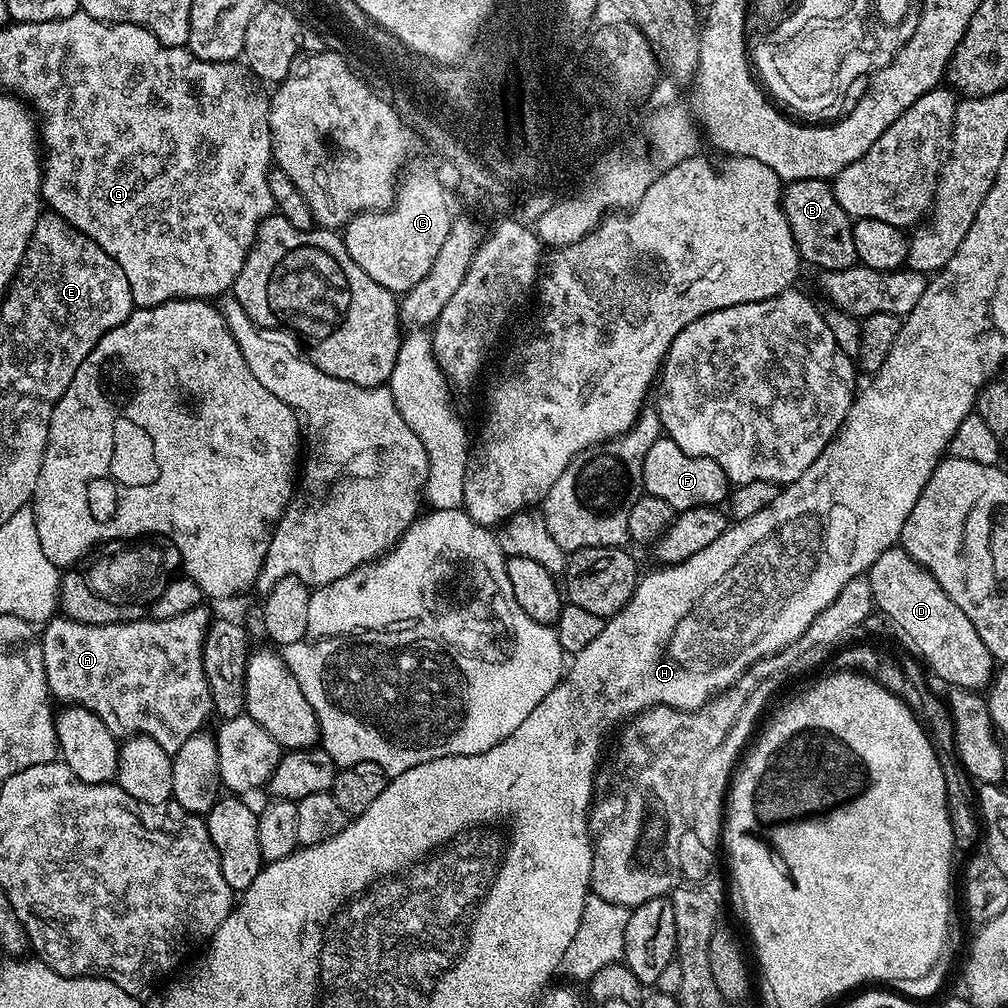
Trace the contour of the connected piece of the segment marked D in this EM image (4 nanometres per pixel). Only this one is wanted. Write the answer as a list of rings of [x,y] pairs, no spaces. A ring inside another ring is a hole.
[[[897,546],[882,553],[866,575],[870,582],[873,605],[916,647],[917,654],[928,663],[929,673],[932,671],[938,679],[945,680],[945,685],[953,688],[984,690],[991,685],[994,679],[994,661],[990,650],[986,650],[986,642],[978,638],[974,622],[962,614],[962,606],[950,598],[948,588],[932,577],[931,571],[921,561],[915,560],[910,553]]]

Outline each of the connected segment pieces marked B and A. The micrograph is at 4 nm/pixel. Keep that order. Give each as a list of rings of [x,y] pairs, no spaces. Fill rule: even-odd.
[[[794,180],[783,189],[782,203],[800,259],[824,272],[857,267],[852,233],[853,217],[845,205],[834,198],[827,180]]]
[[[207,607],[186,610],[174,618],[153,620],[145,618],[129,624],[94,626],[74,622],[60,614],[43,625],[40,645],[49,693],[68,706],[88,708],[117,738],[149,736],[169,754],[176,753],[192,735],[199,733],[208,715],[213,715],[212,695],[202,666],[204,639],[208,633],[210,615]]]

